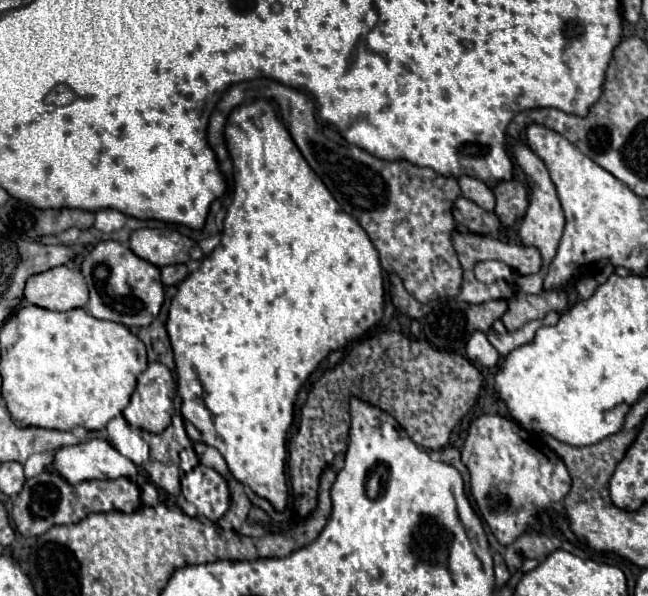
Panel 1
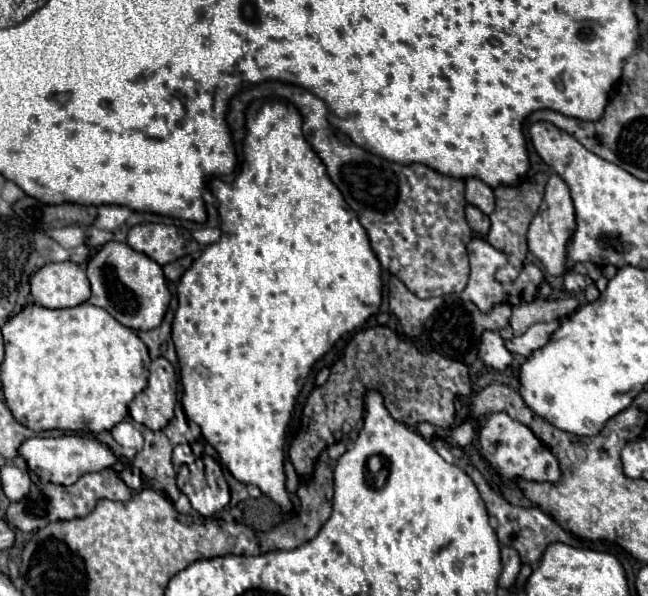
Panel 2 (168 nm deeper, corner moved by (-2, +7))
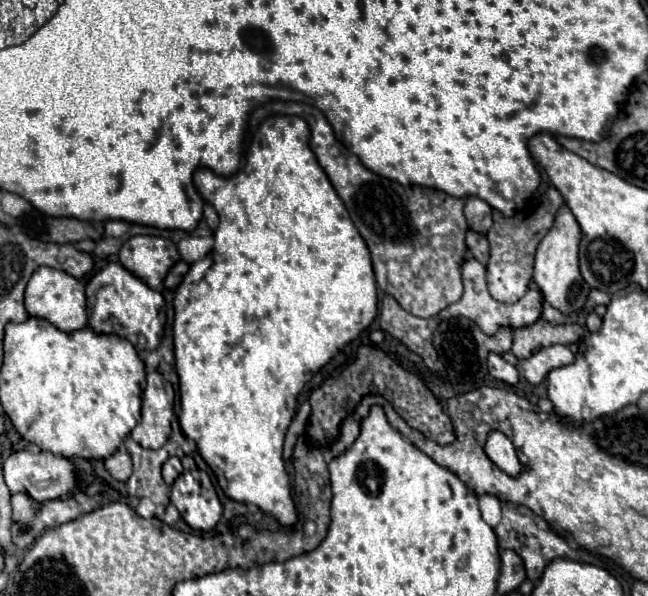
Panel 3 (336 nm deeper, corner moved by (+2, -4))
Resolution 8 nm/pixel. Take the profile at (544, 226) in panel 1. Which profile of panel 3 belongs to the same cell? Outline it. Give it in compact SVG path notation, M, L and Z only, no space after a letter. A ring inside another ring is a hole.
M562 205L556 211L552 229L540 241L540 245L536 249L536 257L534 257L536 285L544 293L544 299L548 303L552 303L556 309L560 309L562 313L580 311L584 307L586 295L590 291L588 283L582 281L582 275L578 269L578 243L580 243L580 225L576 223L576 217L572 215L572 211L566 205ZM578 281L580 281L580 303L578 303L578 297L574 297L574 295L578 295Z

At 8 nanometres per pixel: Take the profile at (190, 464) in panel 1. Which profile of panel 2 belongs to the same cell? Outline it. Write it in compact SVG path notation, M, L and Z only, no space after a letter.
M189 444L177 445L174 448L174 454L172 454L172 462L174 466L182 466L182 464L191 464L196 460L196 457Z

